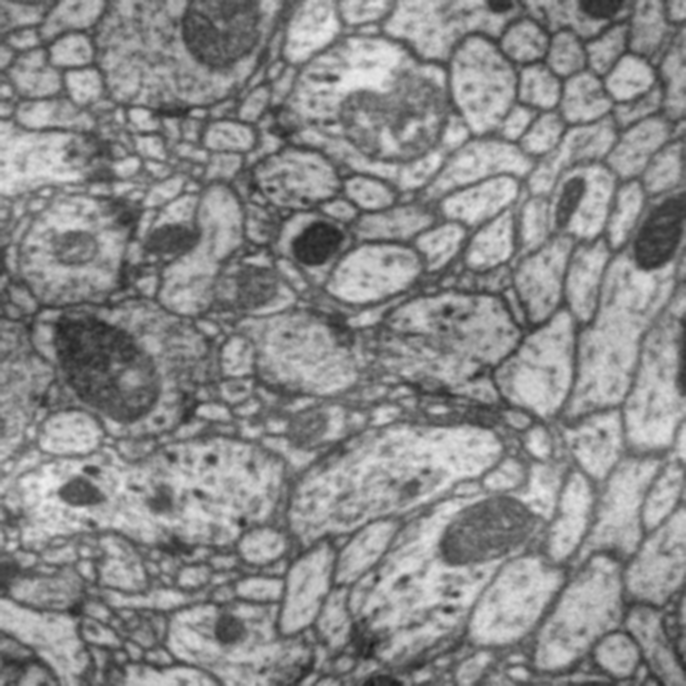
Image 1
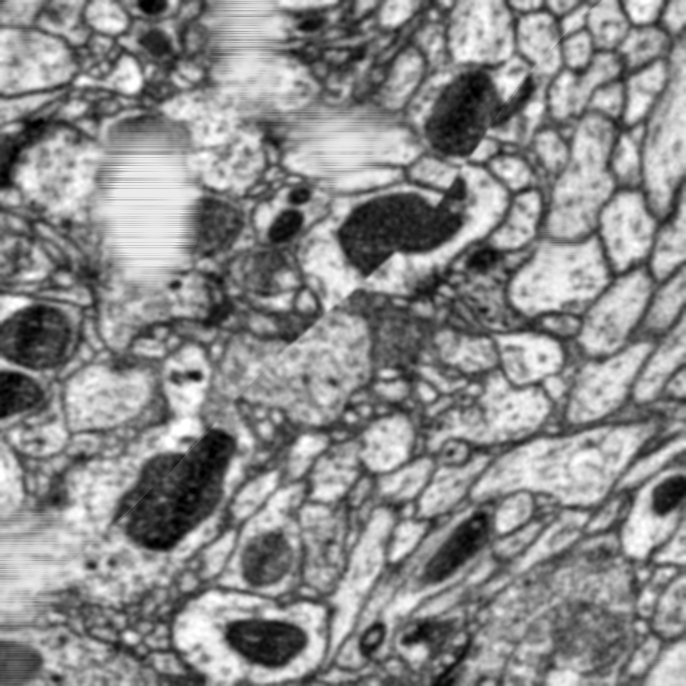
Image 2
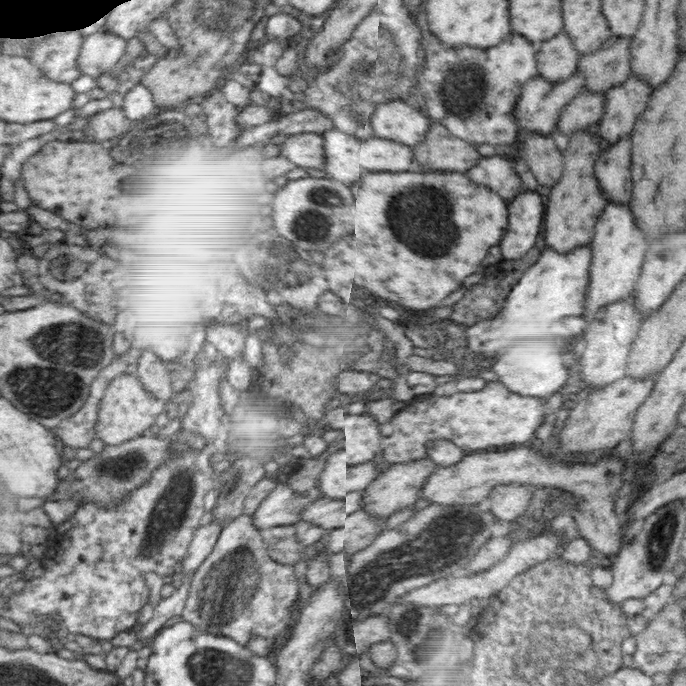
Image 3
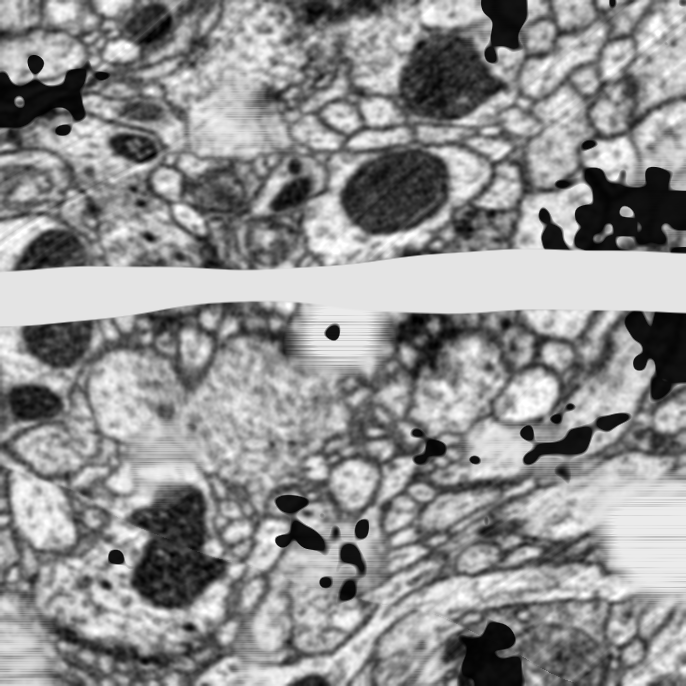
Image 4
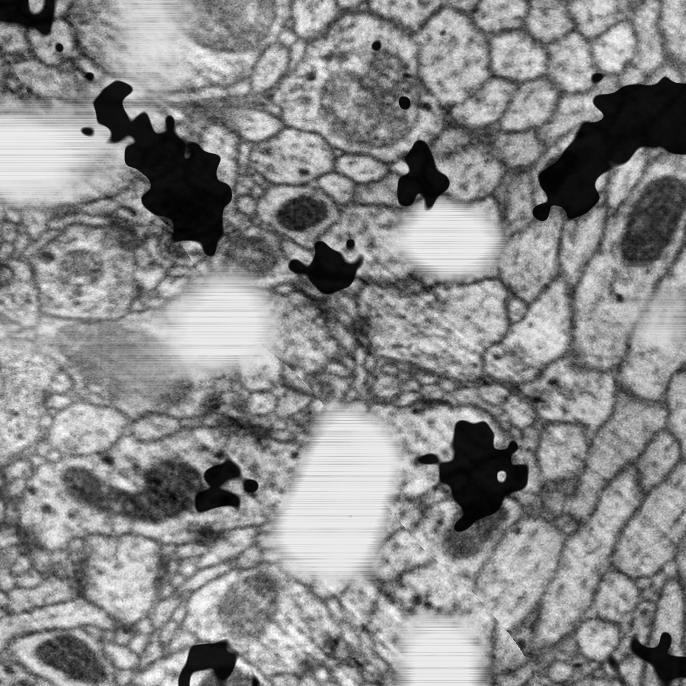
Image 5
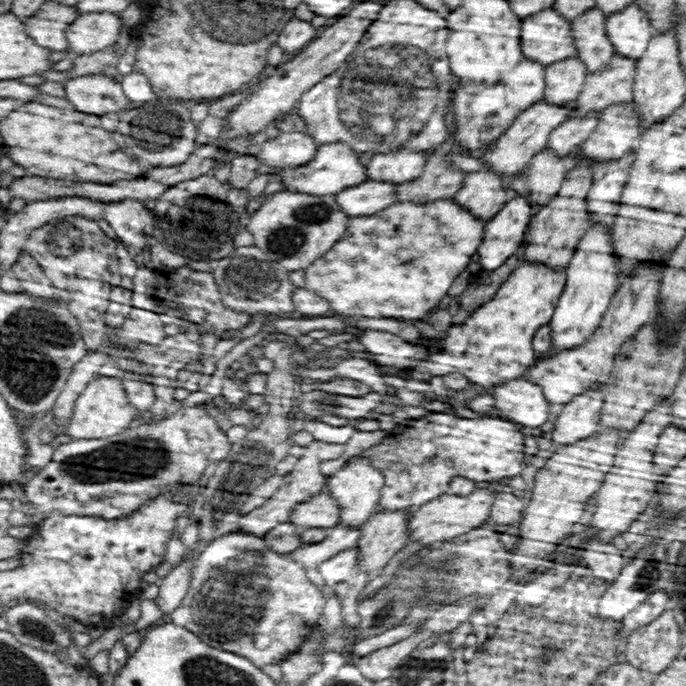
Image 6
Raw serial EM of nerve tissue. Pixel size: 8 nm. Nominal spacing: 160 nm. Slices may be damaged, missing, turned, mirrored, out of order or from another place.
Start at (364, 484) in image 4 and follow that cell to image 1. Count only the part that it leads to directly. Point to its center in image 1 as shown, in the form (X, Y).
(309, 579)

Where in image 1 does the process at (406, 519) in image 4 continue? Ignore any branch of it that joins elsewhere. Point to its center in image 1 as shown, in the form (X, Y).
(266, 546)

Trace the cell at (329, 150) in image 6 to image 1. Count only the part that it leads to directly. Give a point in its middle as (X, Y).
(293, 179)

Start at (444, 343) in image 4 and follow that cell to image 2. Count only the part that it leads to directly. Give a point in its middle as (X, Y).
(470, 355)

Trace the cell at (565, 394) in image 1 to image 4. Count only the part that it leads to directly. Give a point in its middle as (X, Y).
(614, 161)

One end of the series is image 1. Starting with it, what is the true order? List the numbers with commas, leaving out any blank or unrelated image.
1, 5, 6, 3, 2, 4

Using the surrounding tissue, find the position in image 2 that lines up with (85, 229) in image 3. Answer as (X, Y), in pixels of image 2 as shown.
(47, 221)

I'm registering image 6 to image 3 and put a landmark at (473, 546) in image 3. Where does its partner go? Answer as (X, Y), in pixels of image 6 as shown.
(472, 566)

